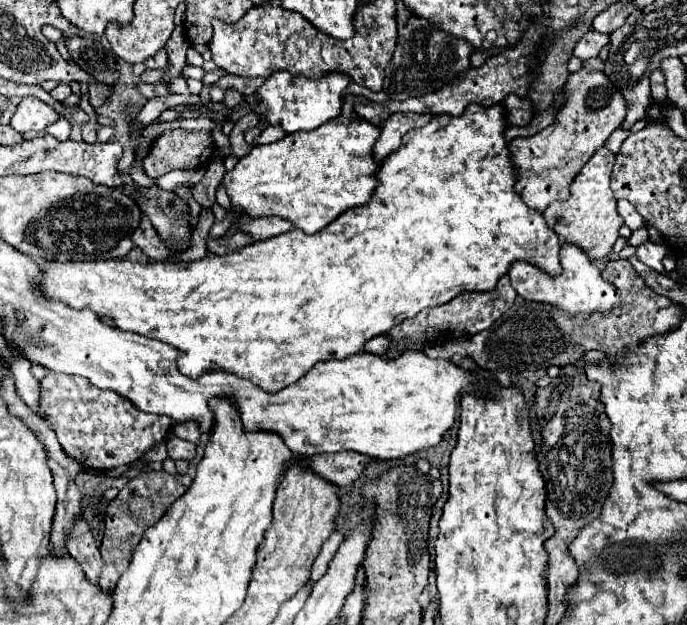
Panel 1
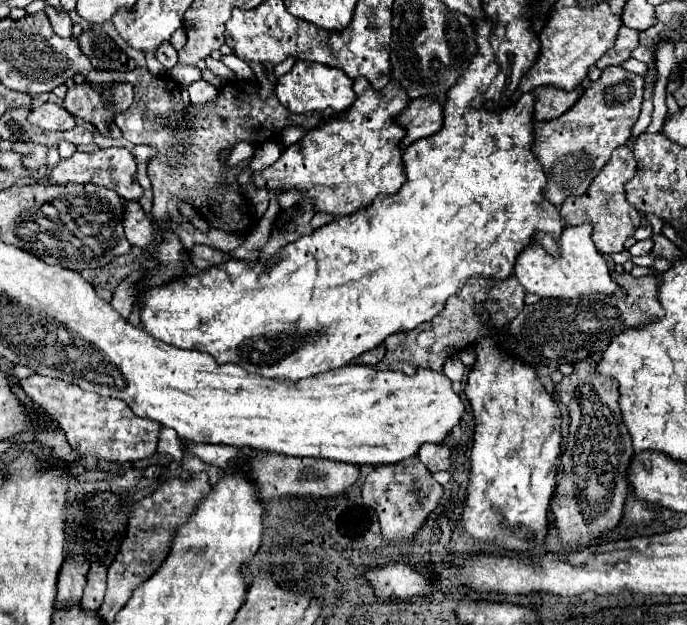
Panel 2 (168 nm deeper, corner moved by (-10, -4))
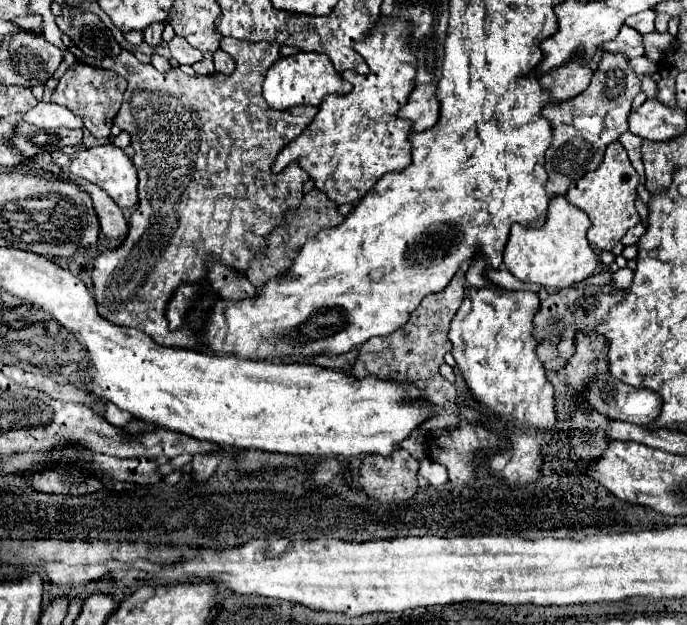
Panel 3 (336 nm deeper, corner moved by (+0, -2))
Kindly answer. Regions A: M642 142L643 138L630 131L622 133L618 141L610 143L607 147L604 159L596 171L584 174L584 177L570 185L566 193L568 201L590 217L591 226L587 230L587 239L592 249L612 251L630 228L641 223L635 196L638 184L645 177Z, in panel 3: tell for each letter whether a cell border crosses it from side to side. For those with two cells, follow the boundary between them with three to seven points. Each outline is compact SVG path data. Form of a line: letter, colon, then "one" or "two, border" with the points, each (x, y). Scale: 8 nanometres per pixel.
A: two, border (618, 140), (627, 153), (629, 162), (642, 178)

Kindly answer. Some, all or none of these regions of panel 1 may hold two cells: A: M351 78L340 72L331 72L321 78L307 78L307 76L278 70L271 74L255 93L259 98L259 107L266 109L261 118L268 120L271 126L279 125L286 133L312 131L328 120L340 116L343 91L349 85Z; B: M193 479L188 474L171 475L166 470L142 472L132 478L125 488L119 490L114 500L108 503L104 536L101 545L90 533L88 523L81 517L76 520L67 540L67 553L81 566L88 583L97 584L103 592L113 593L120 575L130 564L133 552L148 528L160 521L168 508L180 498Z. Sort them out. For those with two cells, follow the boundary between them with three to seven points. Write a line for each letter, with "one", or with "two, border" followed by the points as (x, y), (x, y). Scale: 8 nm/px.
A: one
B: two, border (99, 545), (98, 549), (102, 560), (102, 567), (99, 571), (97, 585)

